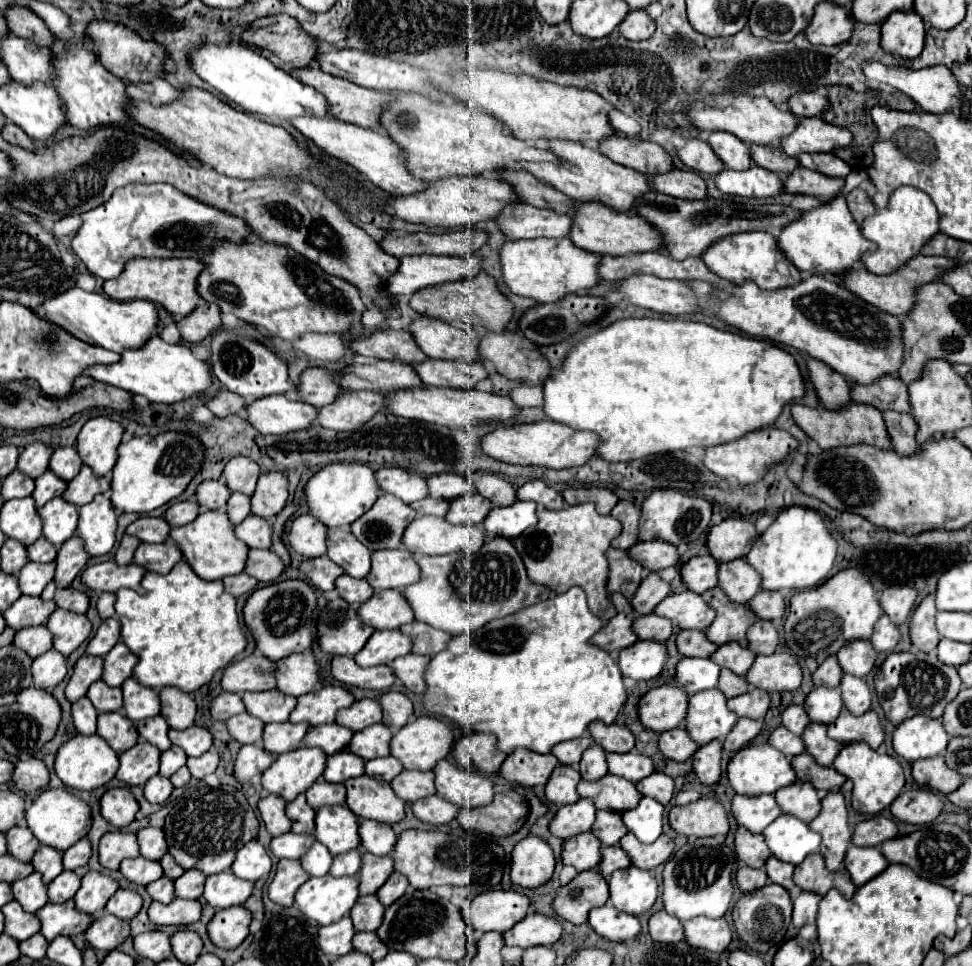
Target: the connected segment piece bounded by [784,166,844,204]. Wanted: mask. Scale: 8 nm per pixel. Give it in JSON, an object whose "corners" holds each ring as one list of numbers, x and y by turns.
{"corners":[[796,168,784,182,784,192,790,194,810,194,818,198,818,202,826,204,834,200,844,188,842,178,830,178,822,176,820,172,812,172,808,168]]}

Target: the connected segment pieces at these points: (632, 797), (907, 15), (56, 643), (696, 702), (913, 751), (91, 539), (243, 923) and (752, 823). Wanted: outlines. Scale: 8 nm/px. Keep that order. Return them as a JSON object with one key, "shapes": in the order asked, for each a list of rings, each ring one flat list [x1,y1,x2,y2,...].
{"shapes":[[[606,774,596,782,582,780,578,784,578,794,582,798,590,798,598,810,610,812,626,812,636,808,640,802,640,792,636,792,636,786,614,774]],[[892,12,882,24,880,46,884,52,902,58,916,58,924,46,926,28,916,12]],[[58,608,48,618,46,628,54,636,52,638,52,648,58,650,60,654,68,656,70,652,74,652,90,636,92,624,84,614,64,612,64,610]],[[718,688,698,692,688,700,686,732,698,746,724,738,734,728,736,720,738,716,728,712,726,698]],[[914,716,904,720,892,736,892,746,898,756,908,762,916,762,922,758,932,758,944,754,950,736,944,732,940,718]],[[110,492,96,496,92,502,78,508,78,530,76,534,84,542,88,556,108,554,116,540,118,516,110,504]],[[232,906,232,908,216,910,212,920,206,924,208,938,218,948,234,950,248,936,250,920,252,920,252,914,244,906]],[[772,794,732,798,732,816,736,818,736,824,750,830,752,834,764,832,764,828,772,824,780,814,782,812]]]}

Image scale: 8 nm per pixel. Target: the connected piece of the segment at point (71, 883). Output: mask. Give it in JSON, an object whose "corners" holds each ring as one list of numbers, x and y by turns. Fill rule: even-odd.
{"corners":[[64,870,48,884,48,900,58,902,58,904,64,900,70,900,74,898,78,888,80,888,80,874]]}

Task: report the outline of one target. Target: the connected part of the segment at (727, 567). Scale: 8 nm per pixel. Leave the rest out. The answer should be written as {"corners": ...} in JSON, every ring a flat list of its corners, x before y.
{"corners":[[732,560,718,564,718,584,716,584,728,600,736,604,746,604,752,596,760,592,760,578,752,568,748,568,746,560]]}

